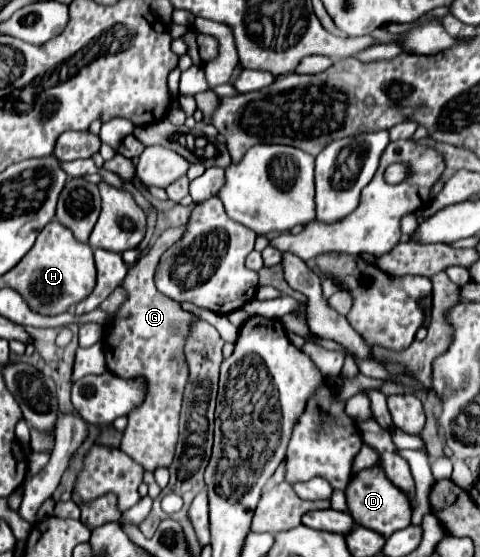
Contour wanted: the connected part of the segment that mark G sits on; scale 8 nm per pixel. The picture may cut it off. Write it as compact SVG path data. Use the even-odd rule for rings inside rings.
M179 225L179 227L171 227L167 231L163 231L163 235L155 241L155 245L151 247L149 255L141 257L127 273L125 281L123 281L123 289L129 293L129 299L123 303L123 307L117 313L117 319L107 325L105 329L105 341L103 347L105 351L105 359L107 359L107 369L123 379L145 379L147 383L147 395L143 399L143 403L139 405L139 409L133 409L129 413L129 423L123 431L121 437L121 451L127 453L131 459L135 459L143 469L147 471L155 471L159 467L169 467L175 455L175 445L177 445L177 423L179 423L179 411L181 411L181 397L183 397L183 389L189 377L187 371L187 363L185 363L185 355L183 355L183 345L185 345L185 337L189 335L189 325L197 321L197 317L193 317L191 313L183 311L181 305L165 295L161 295L153 283L153 275L155 275L155 267L161 259L161 255L177 241L181 239L181 235L185 233L187 225Z

